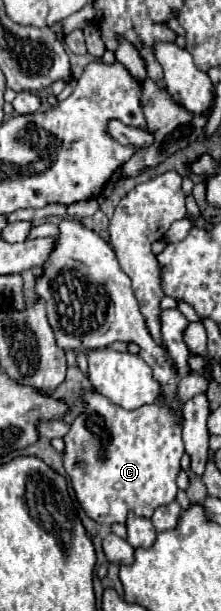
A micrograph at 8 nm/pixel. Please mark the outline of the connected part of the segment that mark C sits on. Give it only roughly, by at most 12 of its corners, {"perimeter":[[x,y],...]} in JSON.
{"perimeter":[[83,390],[63,468],[99,524],[173,502],[181,414]]}

